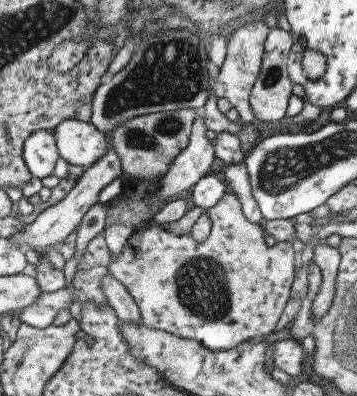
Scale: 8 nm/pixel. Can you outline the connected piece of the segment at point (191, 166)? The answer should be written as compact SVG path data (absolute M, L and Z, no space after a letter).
M200 114L193 122L189 144L174 158L167 173L160 183L159 192L151 199L150 206L160 206L164 200L178 196L190 190L194 184L212 173L218 164L215 146L207 137L209 129Z

